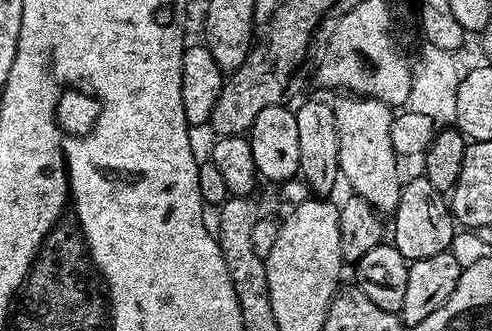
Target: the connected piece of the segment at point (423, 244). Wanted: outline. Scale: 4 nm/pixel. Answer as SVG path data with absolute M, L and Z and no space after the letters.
M417 174L414 180L406 179L401 186L399 206L391 214L391 242L399 254L410 262L443 254L451 246L454 231L455 221L446 193L435 190L424 174Z

